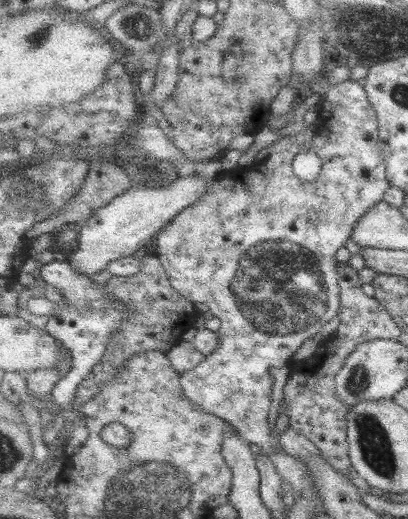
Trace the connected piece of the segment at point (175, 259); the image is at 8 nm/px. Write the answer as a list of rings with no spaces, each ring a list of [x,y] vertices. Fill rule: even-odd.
[[[347,80],[343,83],[336,83],[335,85],[329,86],[329,90],[324,95],[324,102],[322,107],[319,109],[320,119],[325,121],[326,135],[324,135],[324,123],[316,123],[318,129],[322,129],[322,133],[317,135],[317,138],[313,141],[310,151],[315,151],[323,161],[323,168],[320,177],[314,182],[316,185],[316,197],[314,193],[294,193],[294,170],[293,163],[294,158],[304,152],[306,149],[304,146],[297,144],[292,138],[280,138],[276,139],[275,142],[269,147],[269,156],[262,162],[255,162],[250,169],[246,169],[246,189],[250,191],[250,195],[254,193],[256,197],[260,197],[262,201],[256,201],[260,205],[260,213],[250,213],[250,217],[230,217],[230,207],[228,207],[228,199],[216,199],[216,186],[219,183],[216,179],[224,178],[228,179],[228,171],[222,171],[219,177],[212,178],[209,180],[209,192],[203,195],[203,198],[198,203],[193,203],[188,210],[182,211],[178,216],[174,217],[174,220],[166,225],[164,229],[160,230],[154,238],[154,243],[157,248],[157,257],[163,264],[163,268],[167,271],[171,279],[171,284],[188,300],[194,303],[204,303],[211,314],[219,319],[221,322],[219,332],[220,345],[215,353],[211,353],[206,356],[206,359],[200,362],[196,367],[191,370],[187,370],[181,374],[181,388],[183,389],[184,395],[188,401],[197,403],[198,407],[202,411],[207,412],[211,415],[216,415],[226,422],[234,425],[237,432],[245,438],[249,443],[256,444],[263,450],[264,454],[268,454],[268,457],[272,458],[274,465],[280,473],[283,481],[288,482],[293,489],[293,493],[305,494],[308,491],[314,491],[312,485],[314,485],[313,477],[308,474],[306,465],[302,464],[302,461],[298,462],[296,458],[289,455],[284,450],[284,446],[280,442],[279,435],[275,434],[270,429],[270,423],[267,419],[270,417],[269,405],[272,399],[272,387],[274,387],[274,377],[270,373],[272,367],[291,367],[293,363],[292,356],[306,339],[312,338],[314,335],[320,335],[322,328],[335,316],[339,315],[341,311],[341,292],[342,288],[339,284],[339,262],[336,261],[336,253],[340,247],[344,247],[344,243],[351,239],[354,226],[359,220],[367,215],[368,211],[372,209],[376,204],[385,200],[388,188],[391,186],[390,177],[387,175],[387,163],[384,151],[381,148],[381,131],[379,128],[379,119],[377,111],[369,100],[366,88],[363,82],[355,80]]]

